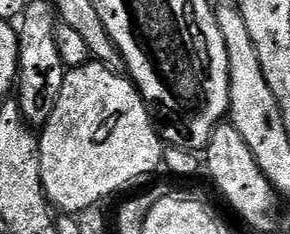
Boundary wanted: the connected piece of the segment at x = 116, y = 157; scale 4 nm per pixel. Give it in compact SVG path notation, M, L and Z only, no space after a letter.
M88 62L68 71L65 86L61 86L61 98L57 98L57 107L39 136L41 182L48 200L60 213L78 214L94 208L103 202L99 200L161 168L165 144L150 114L147 101L126 75L109 70L98 62Z

